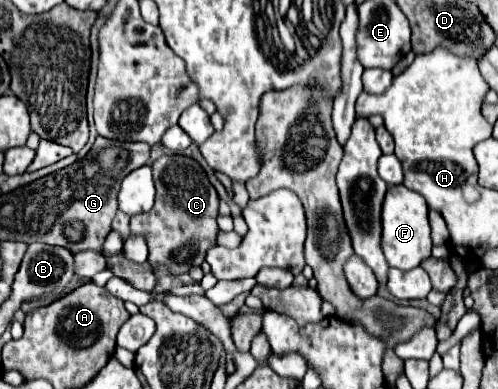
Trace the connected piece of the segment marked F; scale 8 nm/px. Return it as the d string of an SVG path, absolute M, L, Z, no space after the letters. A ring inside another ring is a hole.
M394 185L386 191L386 199L382 205L382 249L388 265L402 271L418 267L432 253L428 205L424 197L404 185Z

